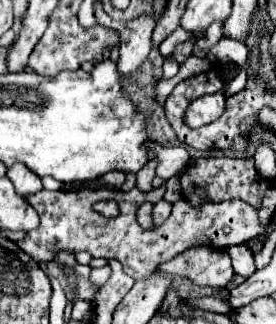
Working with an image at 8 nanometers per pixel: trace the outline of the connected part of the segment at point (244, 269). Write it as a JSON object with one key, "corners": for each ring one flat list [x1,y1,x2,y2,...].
{"corners":[[245,244,227,246,225,250,227,250,227,254,231,256,231,260,233,260,233,270,235,270,239,276,249,278,249,276,255,272,253,252,249,250,249,246,245,246]]}

